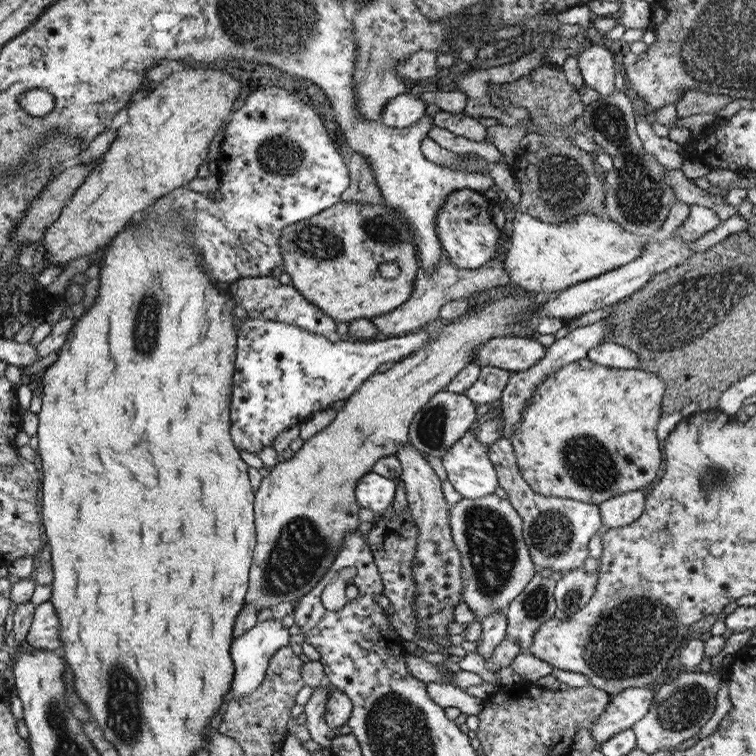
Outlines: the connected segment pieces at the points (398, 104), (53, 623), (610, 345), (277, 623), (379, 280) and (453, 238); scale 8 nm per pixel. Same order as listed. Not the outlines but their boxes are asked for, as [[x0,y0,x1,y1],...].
[[380,91,426,128],[27,601,62,650],[586,339,640,369],[224,617,290,704],[279,200,420,324],[436,188,501,269]]

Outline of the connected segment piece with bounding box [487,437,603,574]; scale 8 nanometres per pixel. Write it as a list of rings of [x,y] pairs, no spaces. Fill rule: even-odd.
[[[500,437],[487,450],[490,462],[498,478],[498,485],[508,494],[508,500],[523,520],[523,536],[536,571],[550,568],[554,572],[567,573],[585,566],[589,557],[590,539],[602,526],[599,505],[580,502],[571,498],[558,498],[534,492],[519,475],[512,446],[508,439]]]

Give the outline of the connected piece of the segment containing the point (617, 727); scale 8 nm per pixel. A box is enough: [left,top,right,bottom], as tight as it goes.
[590,687,654,746]

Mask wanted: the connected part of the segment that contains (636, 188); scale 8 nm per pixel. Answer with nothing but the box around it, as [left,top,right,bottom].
[583,89,678,238]

